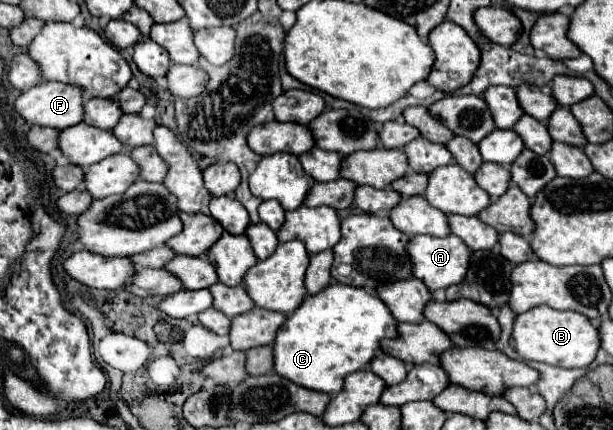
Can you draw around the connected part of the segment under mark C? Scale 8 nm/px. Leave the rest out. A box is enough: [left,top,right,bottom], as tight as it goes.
[274,283,398,395]

